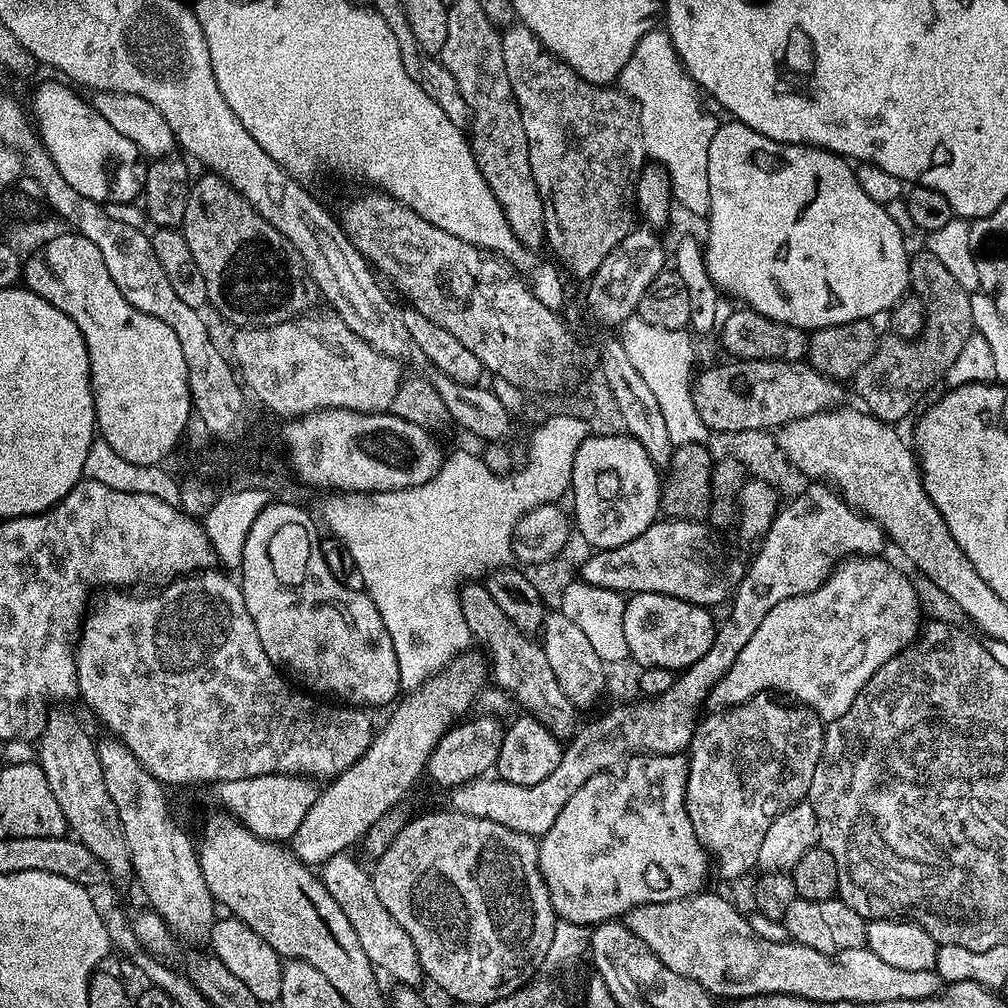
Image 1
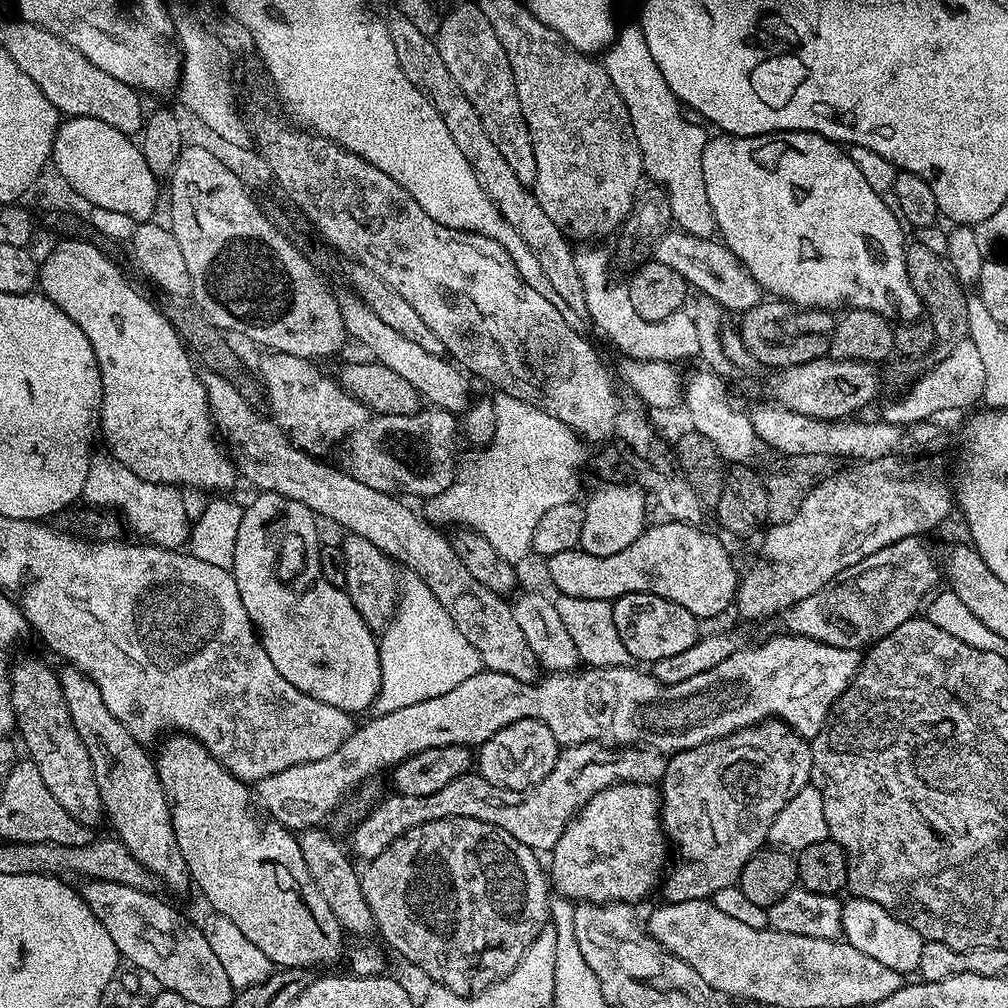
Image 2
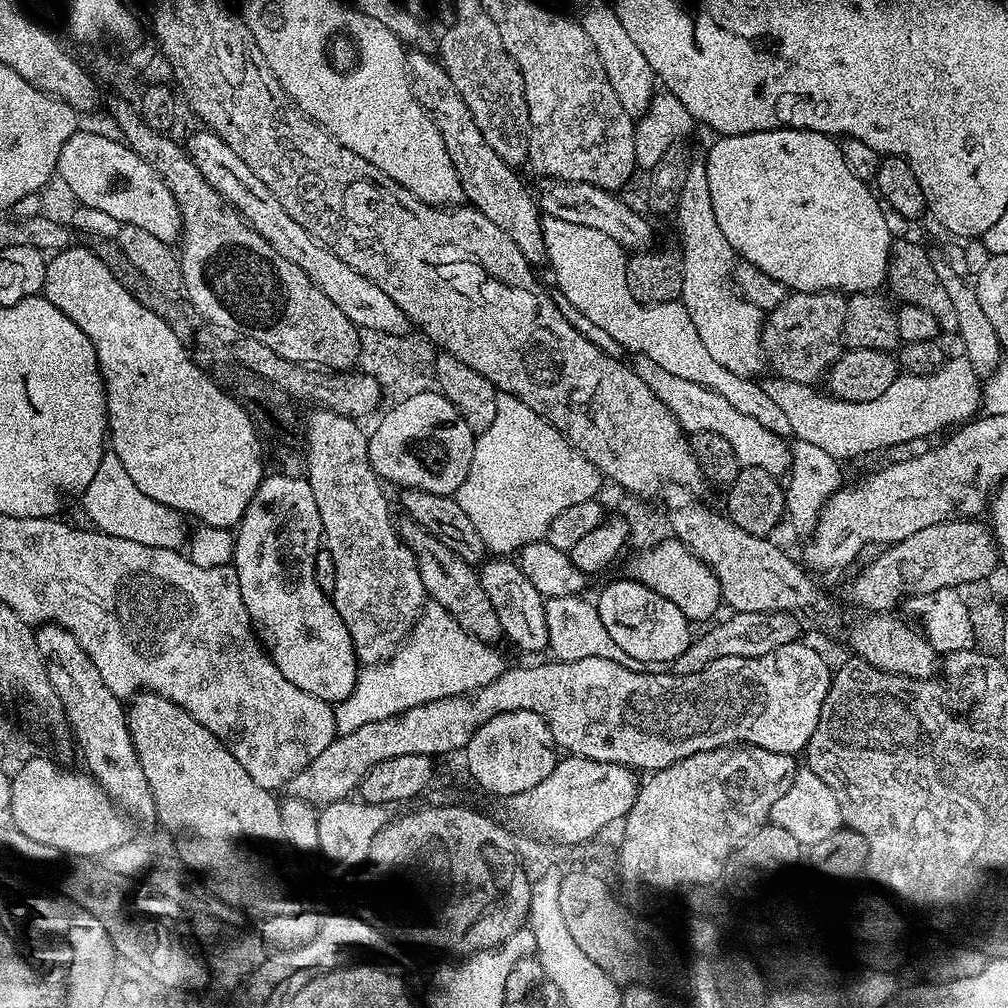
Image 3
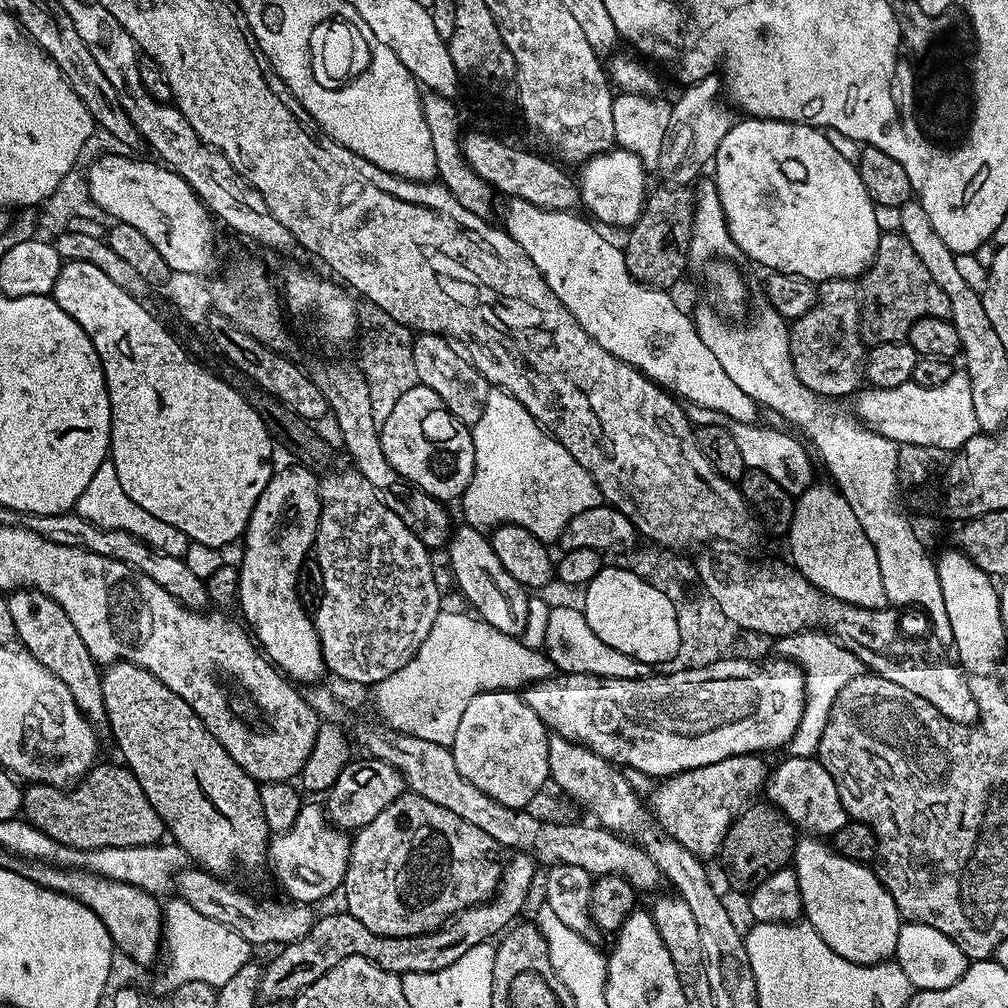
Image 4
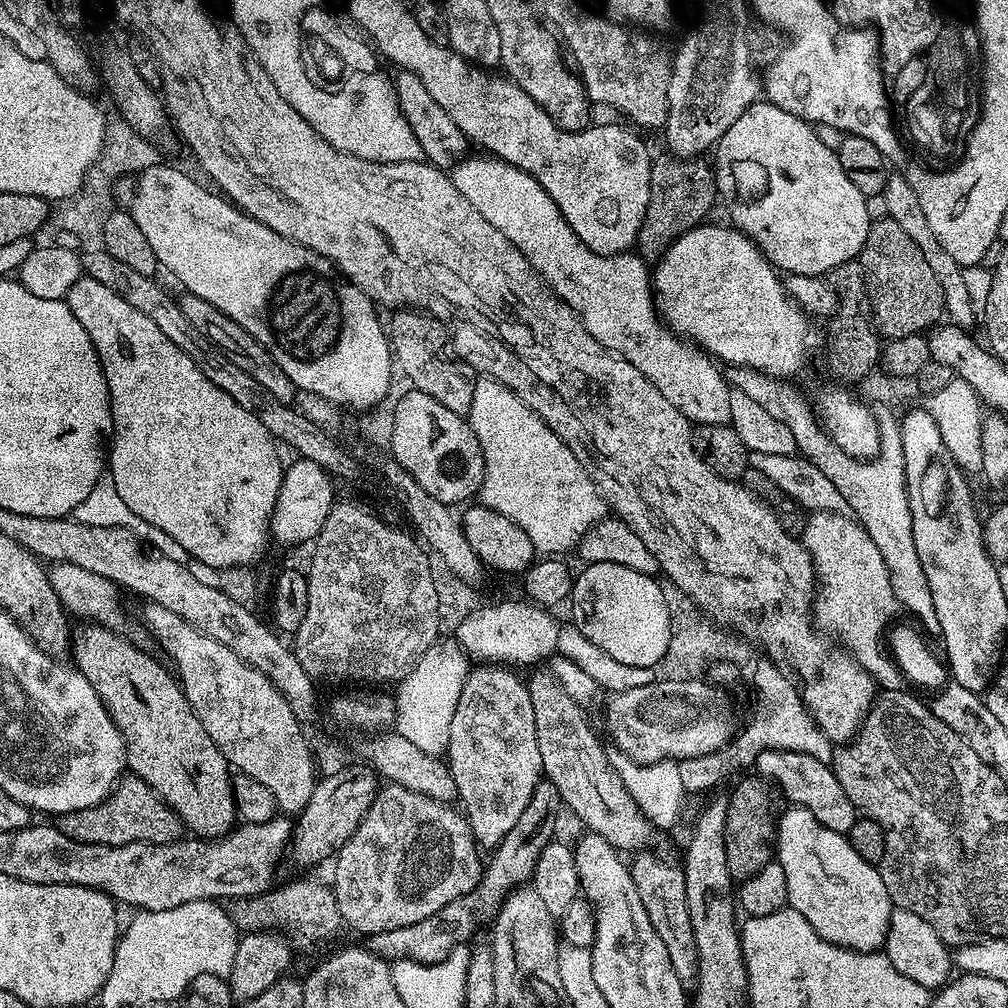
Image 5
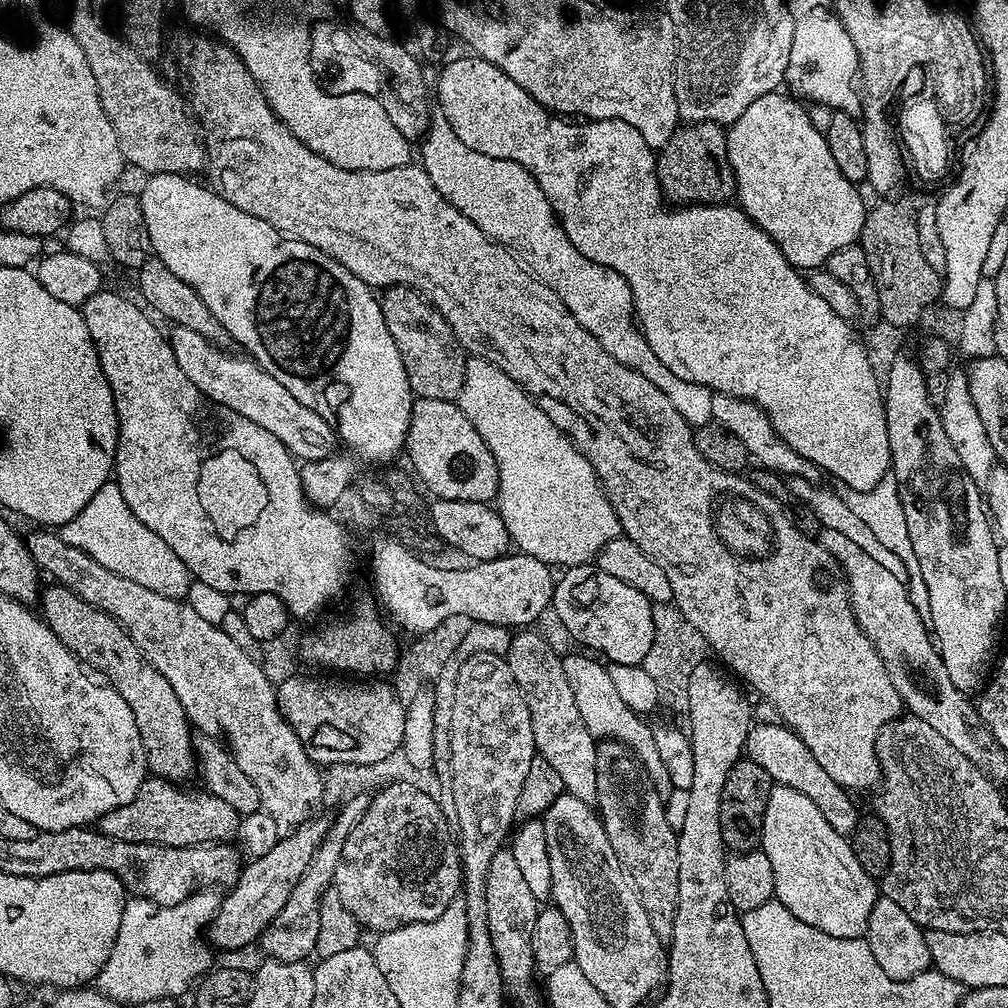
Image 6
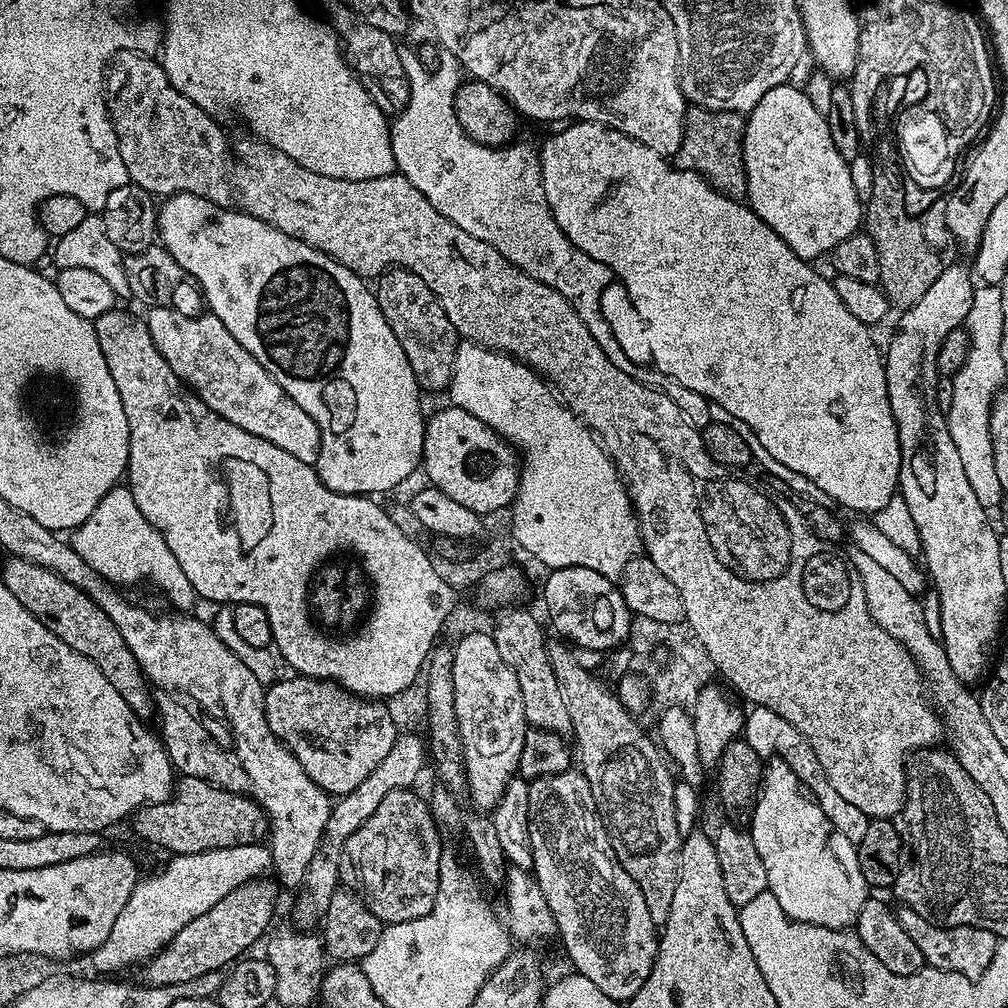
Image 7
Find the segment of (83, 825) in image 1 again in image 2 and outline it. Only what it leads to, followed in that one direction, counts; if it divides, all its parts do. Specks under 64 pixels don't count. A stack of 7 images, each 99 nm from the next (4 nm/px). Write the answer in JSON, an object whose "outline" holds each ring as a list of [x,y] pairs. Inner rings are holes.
{"outline":[[[24,656],[10,668],[12,682],[12,709],[16,715],[16,728],[24,735],[24,744],[28,747],[27,759],[38,766],[46,790],[54,794],[58,806],[66,810],[74,819],[92,830],[101,819],[105,819],[104,803],[98,790],[98,778],[94,778],[94,762],[70,722],[70,710],[66,710],[66,698],[60,689],[59,675],[48,664]]]}

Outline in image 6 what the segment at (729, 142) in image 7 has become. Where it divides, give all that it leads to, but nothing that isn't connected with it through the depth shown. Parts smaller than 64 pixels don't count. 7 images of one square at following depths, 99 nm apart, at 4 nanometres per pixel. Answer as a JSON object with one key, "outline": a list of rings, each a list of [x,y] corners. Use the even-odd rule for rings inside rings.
{"outline":[[[714,122],[685,123],[656,152],[656,177],[665,201],[676,206],[722,204],[733,199],[736,191],[734,170],[728,157],[728,133]]]}

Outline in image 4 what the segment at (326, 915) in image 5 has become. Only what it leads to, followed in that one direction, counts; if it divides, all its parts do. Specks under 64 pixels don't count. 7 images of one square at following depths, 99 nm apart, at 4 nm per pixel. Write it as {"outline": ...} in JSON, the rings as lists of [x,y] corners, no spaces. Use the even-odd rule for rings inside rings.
{"outline":[[[189,866],[180,871],[174,888],[179,899],[194,906],[198,914],[206,918],[214,918],[214,922],[222,922],[222,926],[234,930],[234,934],[242,934],[242,938],[246,938],[246,942],[253,946],[292,944],[312,929],[314,915],[312,916],[313,909],[309,905],[295,902],[274,904],[268,900],[255,900],[254,897],[247,896],[246,893],[239,892],[236,888],[231,888],[224,880],[227,879],[211,872],[205,872],[199,866]]]}

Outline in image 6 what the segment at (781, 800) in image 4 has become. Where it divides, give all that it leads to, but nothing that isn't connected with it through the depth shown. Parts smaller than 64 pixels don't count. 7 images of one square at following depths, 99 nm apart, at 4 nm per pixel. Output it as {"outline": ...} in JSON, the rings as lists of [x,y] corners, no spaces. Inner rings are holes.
{"outline":[[[760,722],[748,729],[747,759],[758,762],[758,766],[762,766],[766,774],[770,774],[773,785],[789,787],[806,794],[806,798],[810,798],[810,802],[814,802],[814,806],[822,810],[822,818],[826,818],[826,822],[830,822],[830,826],[834,826],[840,836],[851,837],[862,817],[861,810],[856,809],[856,804],[852,801],[855,800],[853,793],[838,786],[838,782],[834,782],[834,778],[830,778],[830,774],[822,770],[822,765],[815,760],[814,754],[810,754],[806,742],[802,742],[798,734],[794,734],[783,723],[772,723]]]}

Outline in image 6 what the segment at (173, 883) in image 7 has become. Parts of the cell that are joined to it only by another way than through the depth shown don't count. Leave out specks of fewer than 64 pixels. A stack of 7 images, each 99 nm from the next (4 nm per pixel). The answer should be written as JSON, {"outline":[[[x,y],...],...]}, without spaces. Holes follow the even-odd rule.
{"outline":[[[215,887],[191,892],[182,902],[170,906],[129,899],[122,910],[122,926],[118,926],[114,950],[94,981],[98,991],[121,1006],[156,1002],[189,991],[209,967],[209,945],[204,935],[220,909],[221,899]]]}

